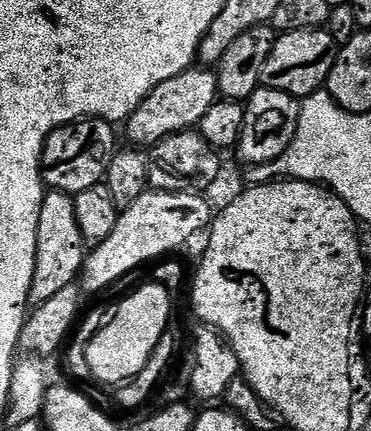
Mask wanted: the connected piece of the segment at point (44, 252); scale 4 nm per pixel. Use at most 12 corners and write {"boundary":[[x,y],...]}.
{"boundary":[[45,192],[29,306],[77,284],[86,242],[75,196]]}

